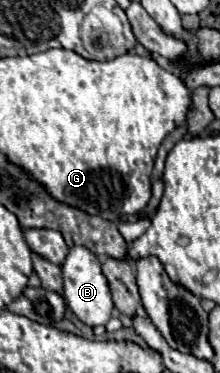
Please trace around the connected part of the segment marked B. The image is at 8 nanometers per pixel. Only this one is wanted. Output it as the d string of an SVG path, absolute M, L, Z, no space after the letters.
M72 247L64 265L62 265L62 277L64 277L64 299L70 307L70 311L86 325L96 327L96 325L106 325L112 317L114 301L110 295L108 281L102 273L102 265L98 257L86 249L86 247Z

